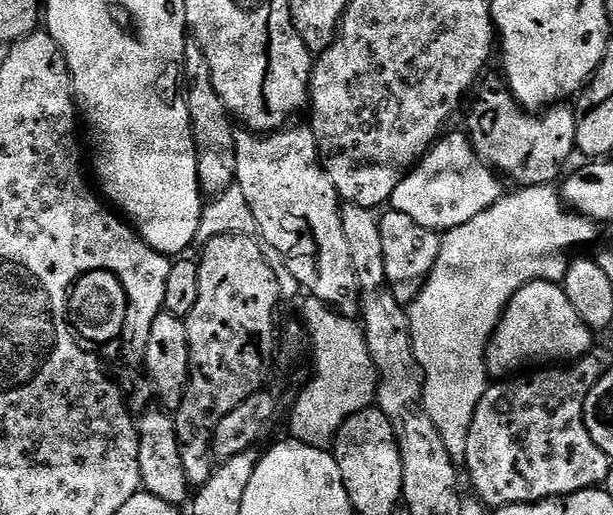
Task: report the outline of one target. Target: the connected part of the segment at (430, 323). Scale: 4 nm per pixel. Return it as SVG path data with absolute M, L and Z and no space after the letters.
M543 184L529 188L517 187L512 191L494 202L490 210L482 210L478 218L470 218L470 222L449 229L441 237L438 262L418 298L414 298L406 308L416 363L424 381L424 407L431 421L438 426L452 459L457 462L463 461L466 454L466 438L474 410L478 410L478 402L482 402L482 394L486 394L490 386L486 354L504 307L510 298L514 298L514 294L518 294L518 290L522 290L522 286L530 282L545 280L551 284L560 284L568 273L570 257L573 255L571 252L579 244L588 244L592 239L597 239L597 221L569 210L559 187Z

